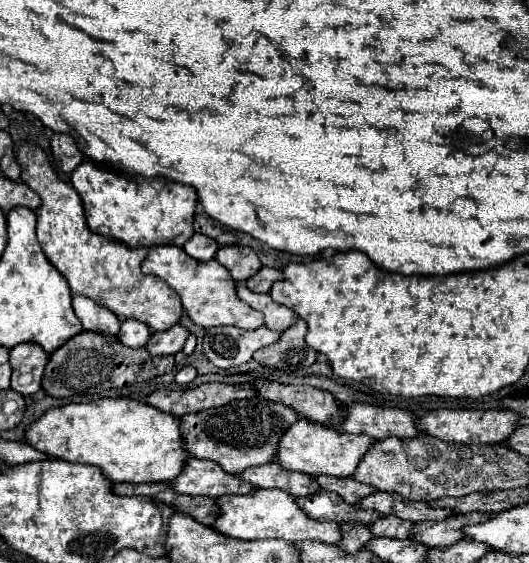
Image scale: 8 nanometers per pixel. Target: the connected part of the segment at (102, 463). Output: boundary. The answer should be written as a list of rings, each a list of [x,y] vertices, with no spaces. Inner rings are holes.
[[[101,398],[47,410],[27,428],[25,442],[67,462],[95,464],[113,482],[171,482],[189,458],[179,438],[179,418],[133,398]]]

